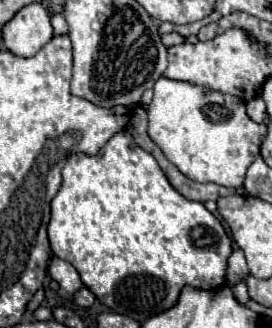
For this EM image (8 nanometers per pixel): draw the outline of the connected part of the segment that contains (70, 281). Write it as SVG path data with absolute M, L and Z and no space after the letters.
M56 256L52 258L48 272L50 272L50 278L60 284L58 294L60 294L62 298L72 298L74 292L82 288L82 280L80 280L76 268L74 268L72 264L68 264L68 262L56 258Z

